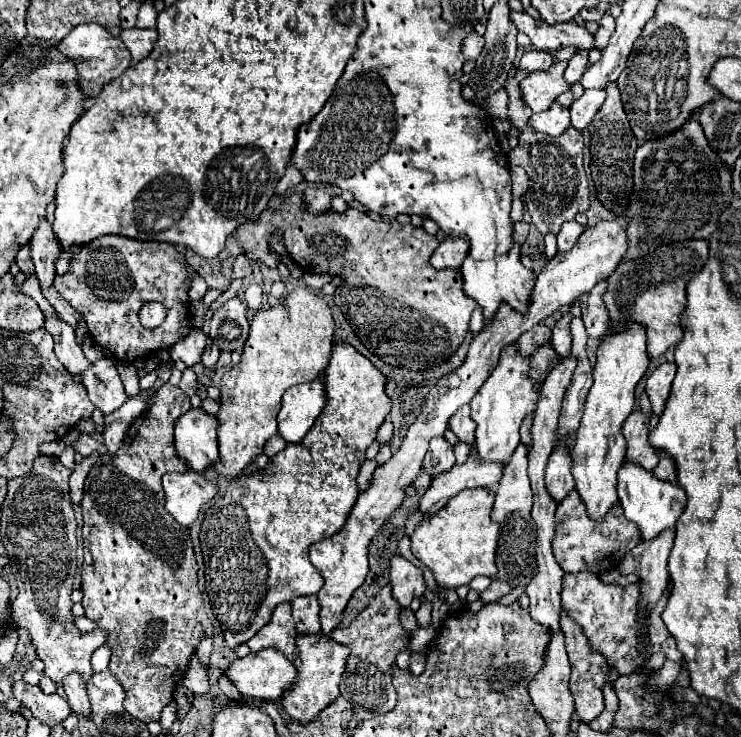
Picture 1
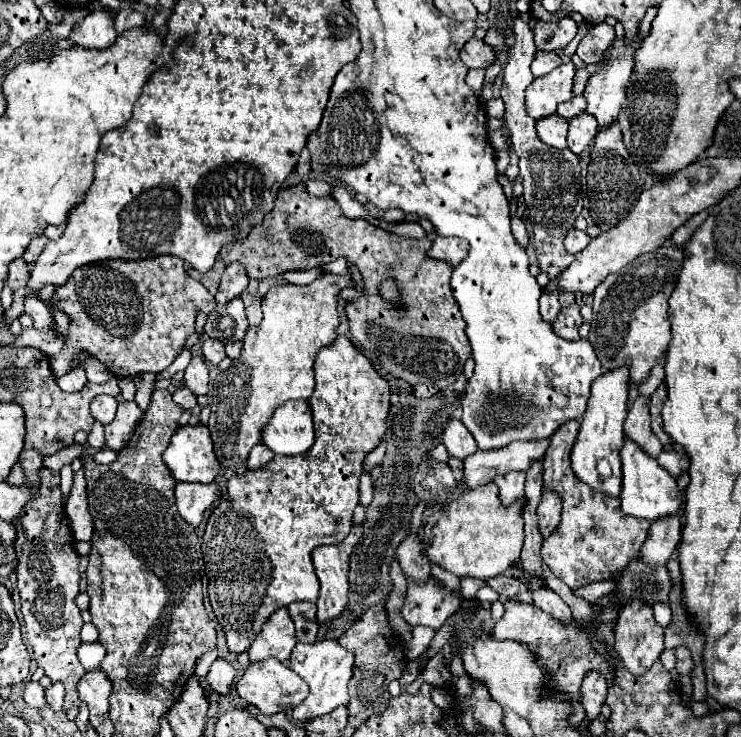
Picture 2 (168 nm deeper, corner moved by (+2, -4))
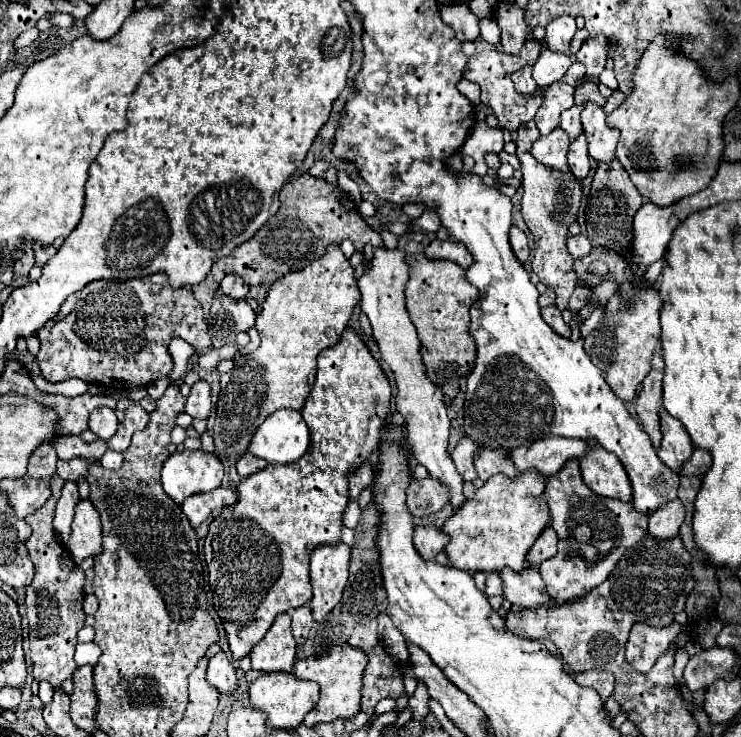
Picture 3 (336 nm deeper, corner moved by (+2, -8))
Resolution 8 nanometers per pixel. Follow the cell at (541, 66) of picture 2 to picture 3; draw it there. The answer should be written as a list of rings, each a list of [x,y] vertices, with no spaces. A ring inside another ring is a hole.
[[[543,49],[537,63],[533,65],[533,79],[539,87],[549,87],[551,83],[559,81],[571,65],[571,57],[563,53],[553,53],[549,49]]]

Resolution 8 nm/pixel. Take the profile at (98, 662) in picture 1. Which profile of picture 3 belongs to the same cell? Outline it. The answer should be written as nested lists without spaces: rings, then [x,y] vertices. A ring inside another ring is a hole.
[[[79,643],[75,651],[75,661],[79,665],[95,665],[99,661],[101,649],[95,643]]]

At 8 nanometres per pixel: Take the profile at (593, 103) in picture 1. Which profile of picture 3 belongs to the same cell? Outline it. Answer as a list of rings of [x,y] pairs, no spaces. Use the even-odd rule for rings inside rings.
[[[579,135],[571,147],[569,147],[569,153],[567,153],[567,159],[569,159],[569,171],[579,179],[583,181],[589,173],[589,153],[587,153],[587,139],[585,135]]]

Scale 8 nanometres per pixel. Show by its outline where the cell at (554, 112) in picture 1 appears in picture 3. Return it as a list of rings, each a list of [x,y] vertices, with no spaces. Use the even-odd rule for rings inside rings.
[[[555,129],[553,133],[539,137],[537,143],[533,145],[531,153],[539,163],[565,173],[567,171],[567,163],[565,163],[567,149],[569,149],[569,137],[565,135],[565,131]]]

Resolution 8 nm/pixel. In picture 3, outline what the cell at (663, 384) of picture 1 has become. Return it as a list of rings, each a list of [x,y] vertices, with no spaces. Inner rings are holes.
[[[661,411],[661,433],[663,441],[657,455],[671,471],[681,473],[683,465],[691,459],[695,447],[681,423],[677,419],[671,419],[667,411]]]

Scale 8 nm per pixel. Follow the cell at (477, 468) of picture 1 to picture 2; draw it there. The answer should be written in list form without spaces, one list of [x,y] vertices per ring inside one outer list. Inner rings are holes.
[[[539,439],[529,443],[511,443],[501,451],[477,451],[463,461],[463,483],[467,489],[475,489],[513,469],[527,471],[533,459],[543,459],[547,445],[547,439]]]

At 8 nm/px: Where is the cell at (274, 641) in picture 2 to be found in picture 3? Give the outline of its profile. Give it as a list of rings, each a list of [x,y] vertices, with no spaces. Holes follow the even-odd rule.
[[[287,613],[277,615],[265,637],[251,651],[253,669],[261,673],[293,673],[295,647],[295,639],[291,635],[291,617]]]

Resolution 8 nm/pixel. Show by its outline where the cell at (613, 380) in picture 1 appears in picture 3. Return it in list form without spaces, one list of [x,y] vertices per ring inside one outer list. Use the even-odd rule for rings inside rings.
[[[589,441],[589,447],[593,447],[593,451],[589,451],[589,455],[579,461],[585,485],[597,495],[619,501],[633,501],[629,477],[625,475],[625,469],[617,455],[605,451],[593,441]]]

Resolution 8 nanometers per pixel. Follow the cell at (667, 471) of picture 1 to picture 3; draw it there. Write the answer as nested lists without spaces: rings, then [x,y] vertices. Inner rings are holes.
[[[695,449],[693,451],[693,457],[689,459],[689,463],[685,465],[685,469],[683,469],[683,473],[681,475],[695,475],[695,477],[699,477],[699,475],[705,475],[705,471],[709,471],[709,467],[711,467],[711,453],[709,451],[705,451],[705,449]]]

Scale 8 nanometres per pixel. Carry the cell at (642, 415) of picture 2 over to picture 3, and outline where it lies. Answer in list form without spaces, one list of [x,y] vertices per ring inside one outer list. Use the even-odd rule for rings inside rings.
[[[651,369],[649,375],[641,383],[641,391],[635,401],[637,417],[643,425],[643,431],[651,437],[653,447],[657,449],[661,443],[661,427],[659,427],[659,409],[661,409],[661,381],[663,371]]]

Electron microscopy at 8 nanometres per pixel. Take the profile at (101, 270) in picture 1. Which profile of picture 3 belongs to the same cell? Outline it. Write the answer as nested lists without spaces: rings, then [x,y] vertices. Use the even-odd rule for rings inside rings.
[[[155,273],[151,277],[131,281],[93,281],[89,283],[89,287],[85,287],[85,291],[71,295],[63,303],[61,315],[57,315],[53,323],[47,323],[39,331],[41,351],[37,353],[37,363],[41,375],[49,383],[59,383],[77,377],[85,383],[107,387],[147,385],[171,373],[173,359],[169,355],[169,341],[175,333],[177,337],[187,341],[195,349],[195,353],[205,353],[211,349],[211,339],[207,333],[207,323],[203,319],[201,303],[193,297],[193,293],[187,287],[169,287],[165,273]]]

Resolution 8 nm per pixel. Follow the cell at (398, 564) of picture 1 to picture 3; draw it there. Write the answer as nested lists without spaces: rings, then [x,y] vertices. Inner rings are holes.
[[[417,525],[413,543],[423,559],[435,559],[435,555],[441,553],[449,543],[449,535],[445,535],[435,525]]]

